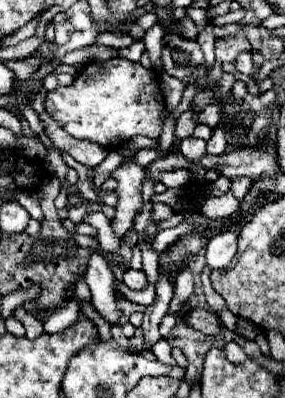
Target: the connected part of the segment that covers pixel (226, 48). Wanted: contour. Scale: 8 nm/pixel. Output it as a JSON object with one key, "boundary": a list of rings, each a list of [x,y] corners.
{"boundary":[[[243,33],[231,35],[225,39],[215,41],[215,59],[225,65],[225,63],[235,63],[241,53],[251,53],[251,45]]]}

